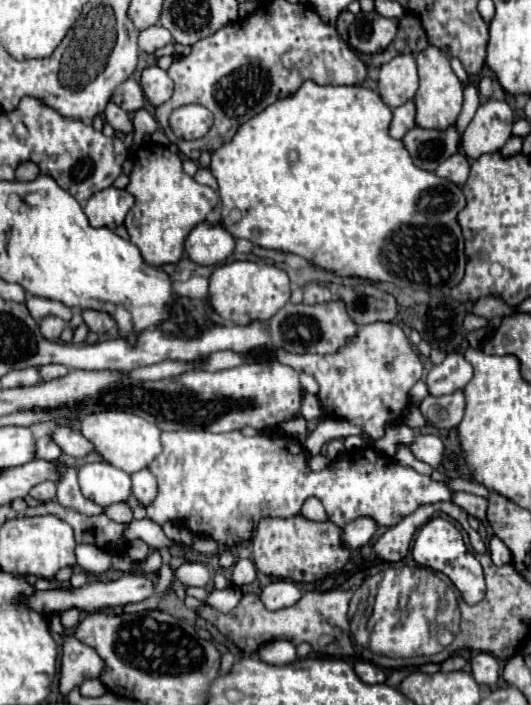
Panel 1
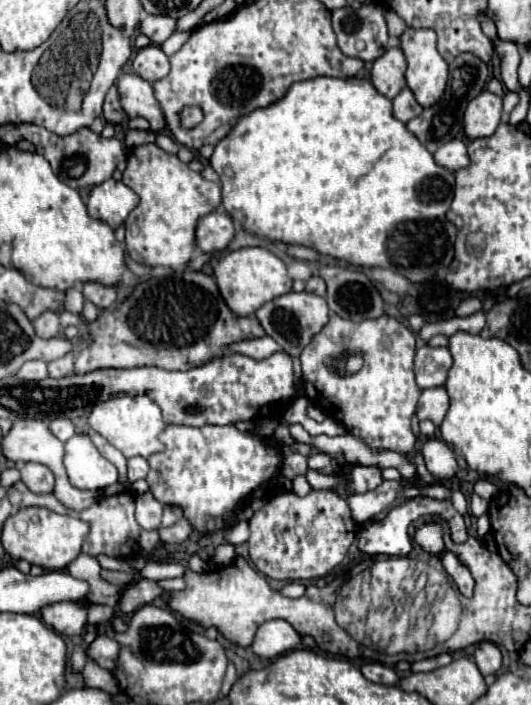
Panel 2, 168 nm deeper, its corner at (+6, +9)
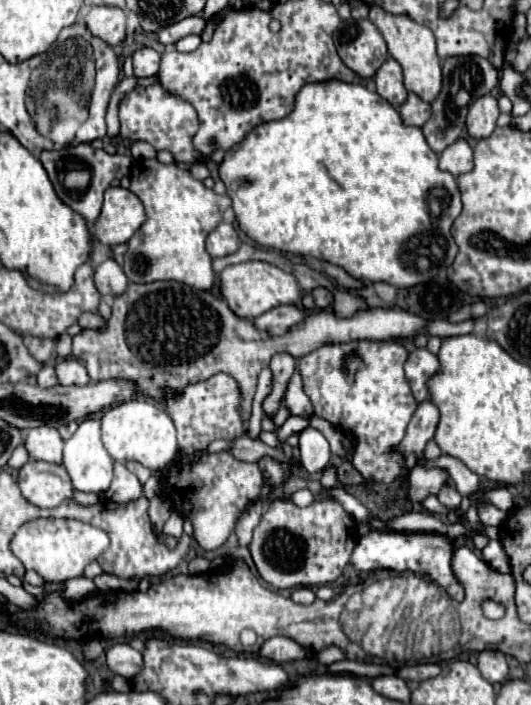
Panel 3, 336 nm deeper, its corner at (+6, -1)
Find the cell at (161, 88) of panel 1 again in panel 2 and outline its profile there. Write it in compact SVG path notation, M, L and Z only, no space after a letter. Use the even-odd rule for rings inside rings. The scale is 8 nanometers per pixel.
M152 44L152 46L146 46L142 48L134 62L132 62L132 68L136 70L136 74L148 82L158 82L162 78L168 76L170 72L170 64L168 64L168 56L160 50L160 46Z

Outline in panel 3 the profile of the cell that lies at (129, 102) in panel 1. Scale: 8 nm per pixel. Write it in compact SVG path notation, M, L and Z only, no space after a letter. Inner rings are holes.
M160 84L136 88L130 94L126 94L120 102L120 124L122 138L128 138L130 142L144 140L152 144L156 150L168 150L178 162L194 164L204 158L192 144L192 138L198 132L198 116L194 106L182 100L180 96L170 94Z

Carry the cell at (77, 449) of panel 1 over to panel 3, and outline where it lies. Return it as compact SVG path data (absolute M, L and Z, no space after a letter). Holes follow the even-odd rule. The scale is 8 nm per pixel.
M114 464L114 482L106 490L106 498L114 502L132 502L142 496L142 482L138 482L136 474L132 474L124 464Z

